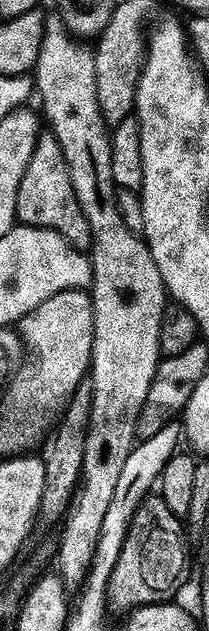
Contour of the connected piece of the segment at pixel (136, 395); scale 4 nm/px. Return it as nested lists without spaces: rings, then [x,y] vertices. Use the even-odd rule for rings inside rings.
[[[46,16],[43,43],[39,43],[39,59],[31,70],[36,96],[41,96],[42,110],[40,109],[40,112],[43,117],[43,112],[45,112],[44,120],[47,122],[48,132],[53,133],[55,139],[59,139],[59,147],[63,147],[63,159],[67,159],[71,187],[79,199],[79,207],[93,232],[91,246],[93,346],[89,360],[93,406],[89,408],[89,430],[85,432],[80,485],[75,494],[75,500],[63,518],[65,527],[61,531],[61,546],[55,549],[56,572],[69,587],[80,586],[85,574],[89,571],[89,565],[93,561],[93,552],[99,543],[103,515],[107,515],[107,506],[111,504],[111,498],[115,496],[115,483],[119,483],[123,463],[127,463],[127,455],[131,455],[134,444],[138,440],[137,420],[141,418],[147,391],[155,379],[157,363],[163,356],[159,347],[159,327],[167,308],[165,284],[159,275],[159,267],[155,267],[155,259],[151,255],[148,244],[138,234],[133,233],[131,227],[123,223],[123,215],[119,215],[118,186],[114,185],[111,175],[111,151],[113,150],[111,129],[106,125],[99,111],[99,99],[95,95],[93,49],[85,45],[88,44],[84,40],[74,37],[69,32],[69,28],[62,23],[60,16]]]

